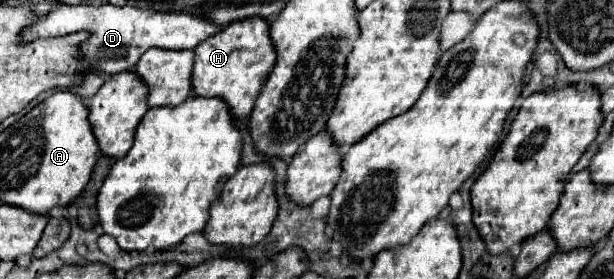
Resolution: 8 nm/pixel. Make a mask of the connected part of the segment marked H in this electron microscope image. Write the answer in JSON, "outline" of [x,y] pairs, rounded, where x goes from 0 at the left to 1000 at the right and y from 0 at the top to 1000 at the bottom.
{"outline":[[[420,61],[381,75],[368,90],[358,118],[332,140],[316,176],[316,341],[371,355],[371,384],[381,427],[401,419],[414,384],[433,269],[446,240],[446,219],[450,190],[440,147],[436,82]]]}

